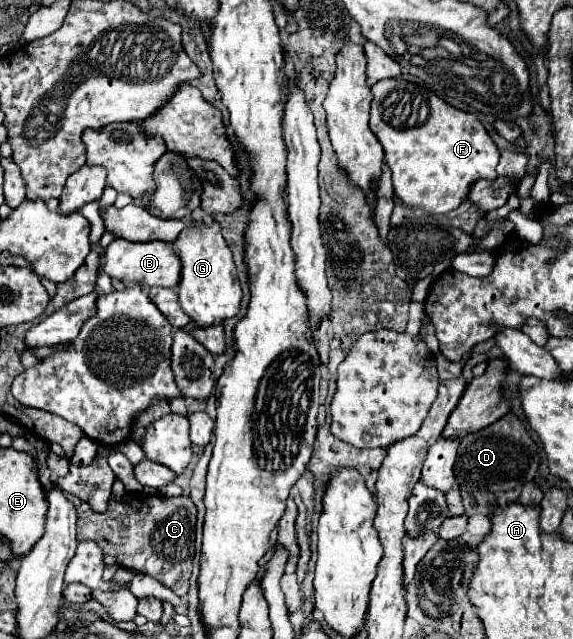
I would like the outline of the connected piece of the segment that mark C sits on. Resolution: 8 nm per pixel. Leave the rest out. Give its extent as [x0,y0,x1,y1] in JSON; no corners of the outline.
[69,493,197,597]

